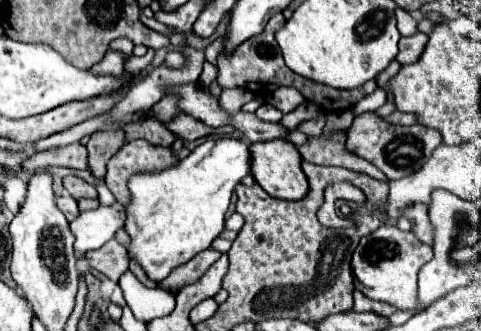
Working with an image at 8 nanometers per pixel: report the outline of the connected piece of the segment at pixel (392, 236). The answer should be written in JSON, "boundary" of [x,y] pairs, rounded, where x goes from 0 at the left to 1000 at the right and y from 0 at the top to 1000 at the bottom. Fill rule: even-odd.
{"boundary":[[[792,680],[784,698],[759,710],[742,740],[730,813],[738,837],[738,873],[780,909],[800,909],[825,934],[863,934],[867,927],[867,825],[888,795],[888,776],[900,776],[900,752],[875,734],[854,698],[842,704],[825,680]]]}

